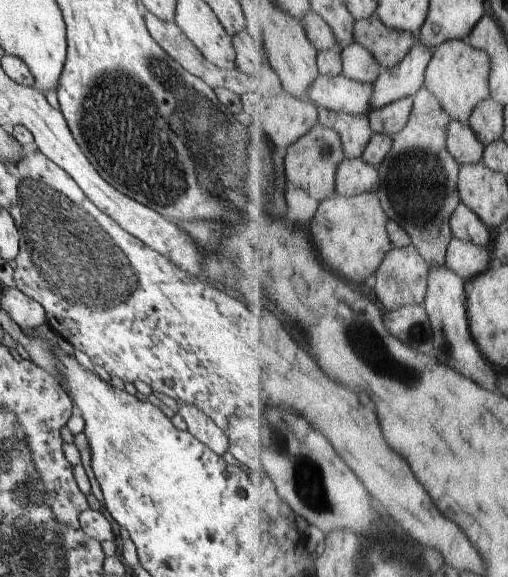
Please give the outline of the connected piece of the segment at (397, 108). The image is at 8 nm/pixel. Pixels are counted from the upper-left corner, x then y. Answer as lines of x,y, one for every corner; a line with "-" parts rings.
408,96
374,110
370,112
373,128
376,132
395,137
409,124
414,108
415,96

